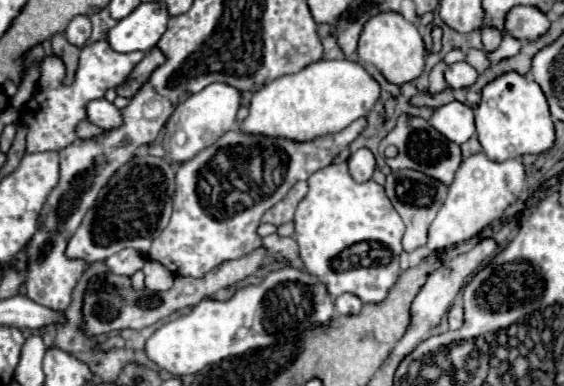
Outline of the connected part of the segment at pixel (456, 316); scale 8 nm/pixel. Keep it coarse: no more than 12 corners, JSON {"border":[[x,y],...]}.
{"border":[[460,303],[448,311],[450,329],[460,329],[464,323],[464,311]]}

